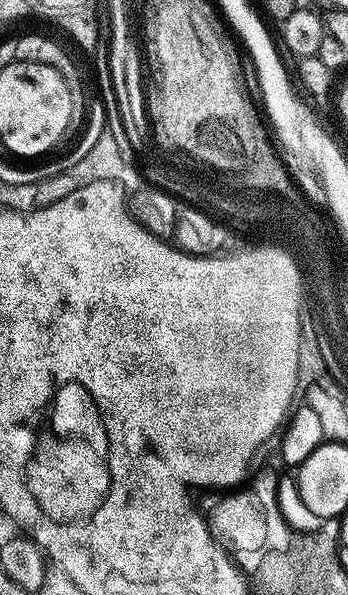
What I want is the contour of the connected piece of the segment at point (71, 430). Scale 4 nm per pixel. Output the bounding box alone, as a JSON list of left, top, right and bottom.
[26,382,109,523]

